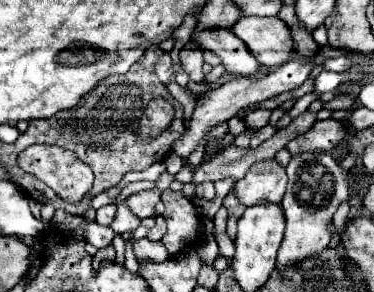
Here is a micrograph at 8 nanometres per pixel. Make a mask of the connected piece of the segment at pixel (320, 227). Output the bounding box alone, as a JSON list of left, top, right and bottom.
[277,152,349,268]

